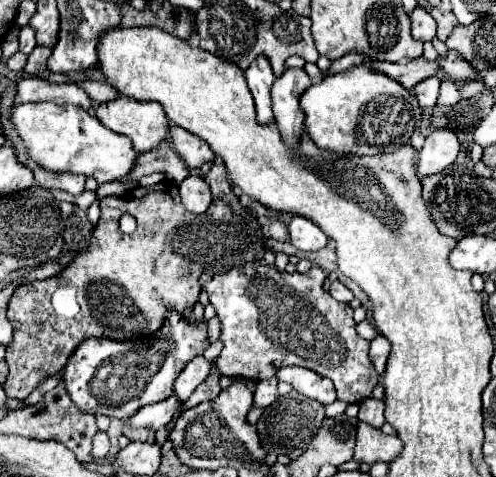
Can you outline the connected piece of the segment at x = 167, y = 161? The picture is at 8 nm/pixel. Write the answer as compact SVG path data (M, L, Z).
M165 143L161 147L153 147L153 151L139 153L133 171L129 171L125 179L119 179L119 183L139 181L143 175L151 175L151 173L165 173L169 179L179 183L185 179L185 175L189 175L189 169L179 159L179 155L171 149L171 145Z

